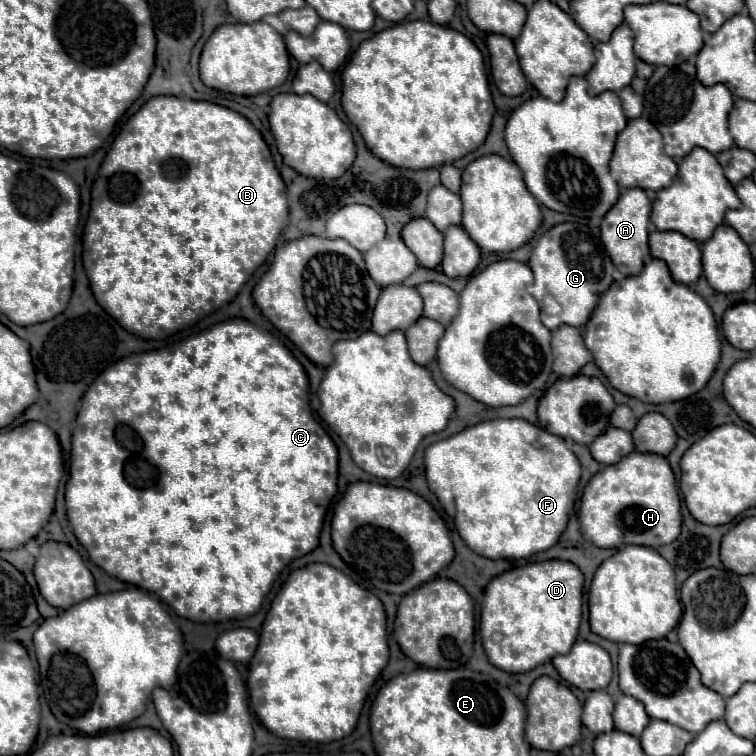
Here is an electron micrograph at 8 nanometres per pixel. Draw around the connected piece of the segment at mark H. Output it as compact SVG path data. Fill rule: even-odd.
M631 452L617 464L605 466L583 490L579 524L583 538L599 548L671 544L681 532L681 500L669 462L659 454Z

